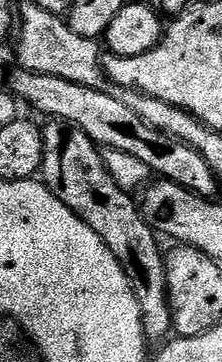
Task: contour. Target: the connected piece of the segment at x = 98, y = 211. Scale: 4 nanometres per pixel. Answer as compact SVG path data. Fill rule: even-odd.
M50 120L42 126L42 139L44 140L44 156L40 180L116 256L124 276L132 284L132 292L140 304L142 313L142 327L147 339L171 337L174 329L174 317L170 311L170 297L168 296L168 284L166 283L166 260L164 250L158 247L159 235L146 223L139 203L134 202L127 191L122 190L112 180L108 168L102 159L102 150L80 128L76 128L70 122Z

